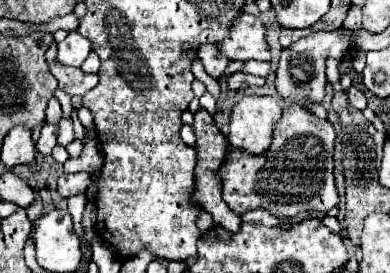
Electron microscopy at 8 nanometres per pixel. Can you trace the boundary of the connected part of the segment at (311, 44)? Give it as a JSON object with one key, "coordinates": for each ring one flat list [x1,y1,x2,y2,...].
{"coordinates":[[340,27,338,31,330,33,310,33,310,37,302,37,294,45,282,49,278,69,276,69,276,89,282,99,288,101,302,101,310,99,320,103,324,99,324,85,326,85,326,61,330,57,338,59,350,47,350,29]]}

